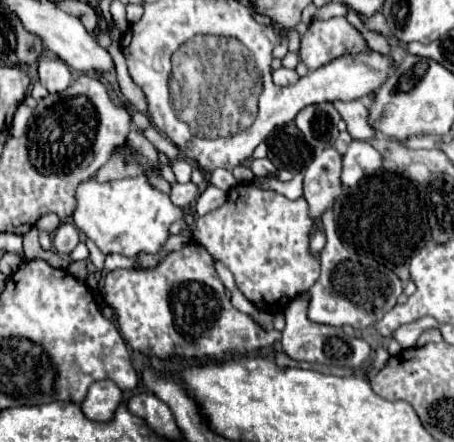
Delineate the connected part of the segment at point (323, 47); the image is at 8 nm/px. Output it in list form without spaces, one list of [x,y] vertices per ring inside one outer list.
[[[343,16],[331,20],[313,20],[307,32],[301,36],[299,58],[309,68],[321,68],[323,64],[343,56],[343,52],[363,52],[367,42]]]

